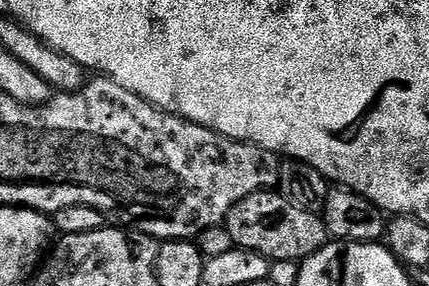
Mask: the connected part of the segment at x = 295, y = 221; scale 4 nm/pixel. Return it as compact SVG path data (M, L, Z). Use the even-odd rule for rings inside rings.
M279 191L254 193L241 199L241 203L237 203L233 211L229 211L225 224L236 247L259 252L270 262L302 263L306 257L312 257L323 248L329 240L327 228L320 214L302 209L290 196Z

